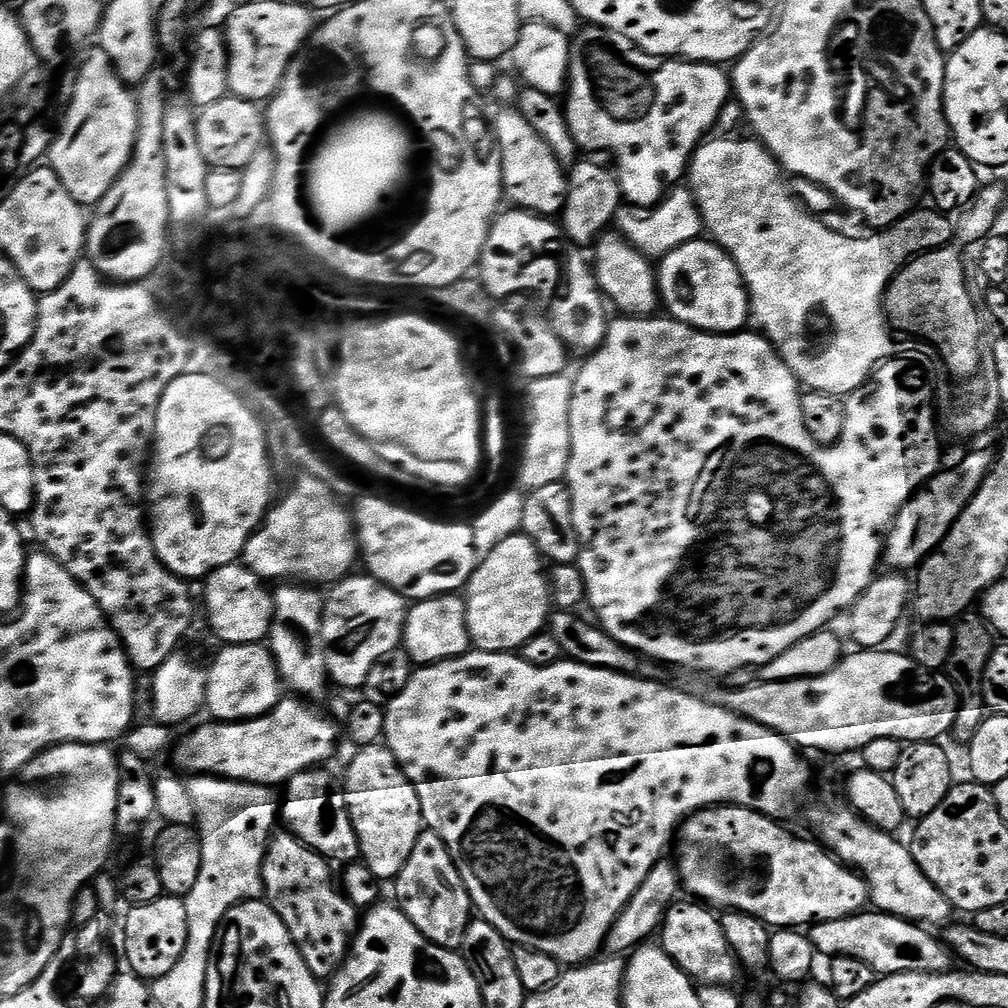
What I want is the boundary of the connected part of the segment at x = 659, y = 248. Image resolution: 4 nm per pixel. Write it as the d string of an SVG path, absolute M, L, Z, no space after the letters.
M687 186L671 189L655 208L643 214L641 209L635 206L622 206L616 211L614 228L641 254L649 258L669 256L671 252L678 250L678 246L686 246L690 242L701 239L706 232L698 202L694 198L692 189Z

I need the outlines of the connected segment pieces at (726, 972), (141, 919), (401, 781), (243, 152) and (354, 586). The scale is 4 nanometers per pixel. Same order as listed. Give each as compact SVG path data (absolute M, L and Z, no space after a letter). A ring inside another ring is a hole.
M677 902L669 908L662 925L662 947L673 962L680 965L686 975L701 985L735 985L738 961L732 947L726 942L726 934L720 925L720 916L711 907L700 902Z
M165 894L154 902L137 904L127 910L128 917L124 920L124 956L132 967L129 969L149 982L162 978L162 974L170 974L178 958L182 958L182 950L186 950L188 923L183 899Z
M387 746L362 748L355 754L348 764L348 777L343 777L342 783L350 818L358 834L362 862L377 880L392 882L402 866L406 866L414 842L418 842L421 832L425 831L420 799Z
M234 95L223 96L211 106L199 109L196 118L198 146L209 169L244 169L250 158L266 142L266 116L259 103L243 100Z
M349 574L336 581L324 596L324 617L320 640L324 644L328 679L340 688L363 689L378 658L401 647L408 618L409 601L381 580L367 574Z

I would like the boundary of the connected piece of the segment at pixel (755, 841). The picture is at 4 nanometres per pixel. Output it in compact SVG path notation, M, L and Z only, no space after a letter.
M713 806L693 812L680 825L678 839L674 844L674 863L680 870L683 891L693 892L697 901L713 909L746 912L756 916L772 930L800 930L805 926L819 924L822 920L837 920L865 911L870 904L870 893L864 877L837 860L815 839L803 840L802 837L787 832L780 822L763 812L757 812L755 808L739 806Z

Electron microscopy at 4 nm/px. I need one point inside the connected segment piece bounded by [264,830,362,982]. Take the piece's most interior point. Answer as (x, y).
(298, 884)

